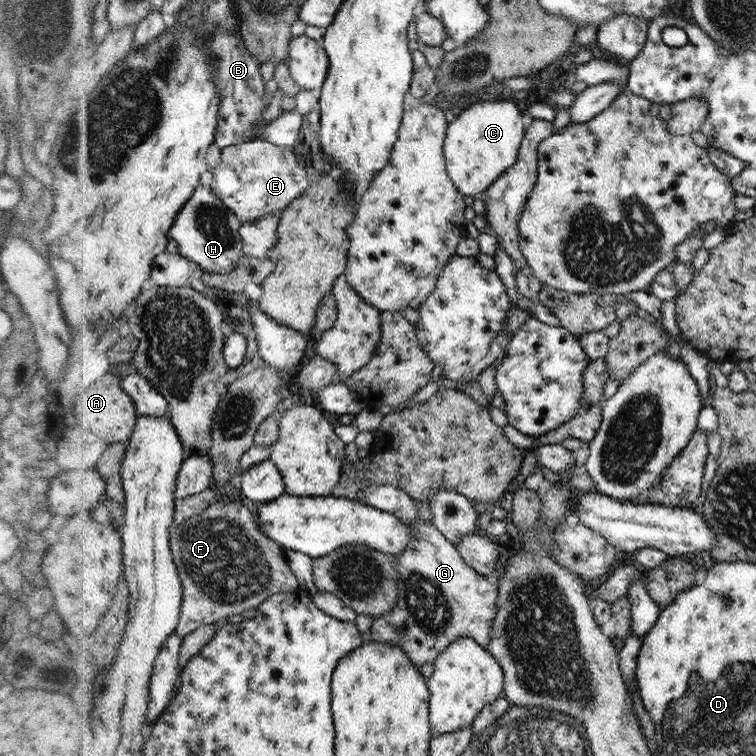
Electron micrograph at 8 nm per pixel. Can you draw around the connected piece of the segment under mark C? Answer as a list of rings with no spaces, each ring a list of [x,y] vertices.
[[[506,98],[497,101],[481,101],[463,109],[456,120],[449,124],[445,137],[444,154],[448,163],[449,176],[453,184],[466,196],[481,197],[507,170],[513,167],[518,154],[518,146],[524,137],[524,116],[522,110],[514,102],[506,102]]]

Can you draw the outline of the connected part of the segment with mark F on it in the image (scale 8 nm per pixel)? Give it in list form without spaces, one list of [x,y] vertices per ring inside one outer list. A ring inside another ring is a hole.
[[[241,502],[211,504],[203,513],[179,525],[172,535],[175,560],[185,588],[181,623],[176,634],[185,640],[209,624],[216,624],[235,614],[242,615],[246,610],[259,609],[266,600],[278,593],[301,591],[300,579],[293,568],[288,566],[281,544],[262,531],[256,514]]]

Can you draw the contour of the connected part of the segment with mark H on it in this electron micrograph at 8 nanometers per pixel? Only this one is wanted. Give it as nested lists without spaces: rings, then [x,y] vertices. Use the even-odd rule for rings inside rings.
[[[199,187],[189,204],[178,215],[171,230],[172,238],[179,245],[183,256],[192,260],[207,273],[228,274],[236,270],[245,255],[245,237],[242,236],[241,217],[213,192],[211,187]]]

